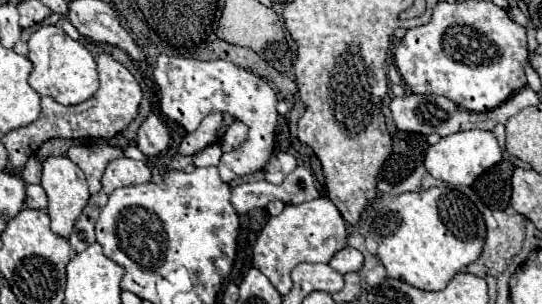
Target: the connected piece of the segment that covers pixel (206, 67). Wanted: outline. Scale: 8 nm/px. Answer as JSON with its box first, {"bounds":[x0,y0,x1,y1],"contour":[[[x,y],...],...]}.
{"bounds":[153,55,279,183],"contour":[[[169,55],[157,57],[153,75],[161,91],[159,103],[163,115],[183,125],[187,133],[193,133],[209,113],[229,113],[237,121],[249,127],[245,143],[241,143],[231,153],[221,155],[217,169],[225,183],[229,183],[235,177],[261,171],[265,167],[265,163],[275,151],[275,129],[279,119],[277,95],[267,79],[223,59],[197,61],[189,57],[169,57]]]}

